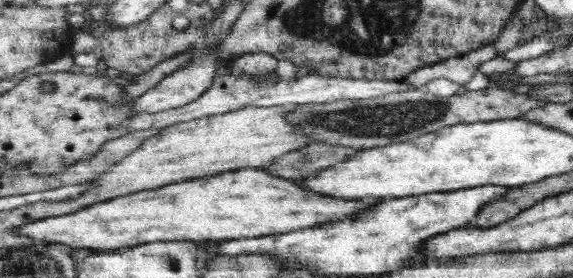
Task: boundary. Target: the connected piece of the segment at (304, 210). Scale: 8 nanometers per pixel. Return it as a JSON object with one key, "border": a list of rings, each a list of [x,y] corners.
{"border":[[[245,168],[218,175],[192,178],[159,188],[147,189],[78,209],[70,215],[48,217],[18,227],[16,231],[48,243],[60,243],[73,250],[110,252],[156,241],[242,240],[288,233],[320,221],[332,221],[340,213],[364,209],[364,205],[336,205],[324,197],[288,193],[288,183],[266,175],[261,168]]]}

